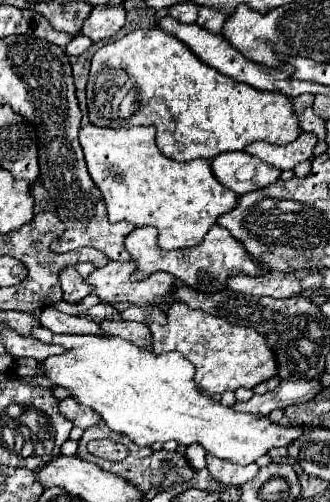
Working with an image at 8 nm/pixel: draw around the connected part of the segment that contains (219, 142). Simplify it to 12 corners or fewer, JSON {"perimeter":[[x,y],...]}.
{"perimeter":[[161,29],[91,59],[89,119],[155,125],[173,161],[299,133]]}

